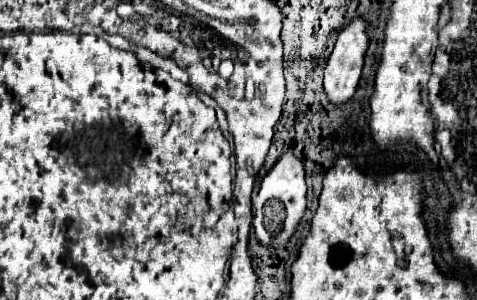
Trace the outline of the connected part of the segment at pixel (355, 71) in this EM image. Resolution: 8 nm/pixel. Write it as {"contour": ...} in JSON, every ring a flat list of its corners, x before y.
{"contour":[[356,18,338,34,336,46,324,68,324,90,330,104,342,106,354,96,366,48,366,22,362,18]]}

